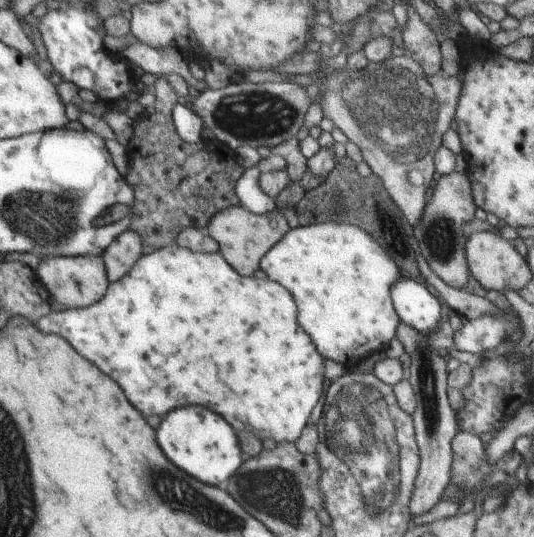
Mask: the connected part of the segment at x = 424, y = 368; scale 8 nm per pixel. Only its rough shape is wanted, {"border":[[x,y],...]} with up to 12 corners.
{"border":[[400,322],[418,472],[409,518],[428,514],[450,483],[456,420],[447,357]]}

